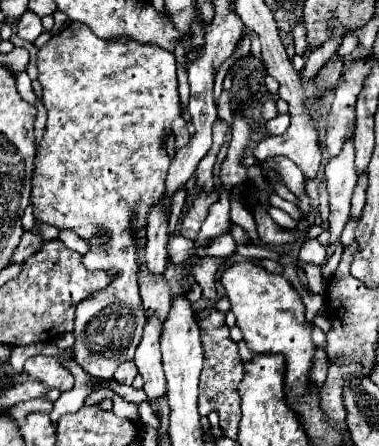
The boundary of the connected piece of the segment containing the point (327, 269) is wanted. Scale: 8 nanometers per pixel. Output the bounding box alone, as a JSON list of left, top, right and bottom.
[322,243,344,279]

